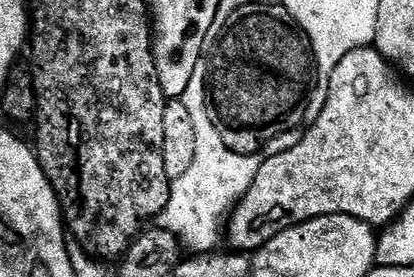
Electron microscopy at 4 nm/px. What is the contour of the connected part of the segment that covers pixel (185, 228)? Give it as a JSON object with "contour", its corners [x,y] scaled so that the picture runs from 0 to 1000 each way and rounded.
{"contour":[[[488,209],[478,238],[471,242],[469,267],[461,271],[459,310],[452,314],[452,329],[437,354],[447,383],[461,401],[461,422],[476,437],[471,451],[473,538],[469,585],[461,588],[461,606],[449,628],[437,632],[432,646],[413,661],[406,740],[389,776],[374,791],[382,823],[394,823],[403,838],[423,845],[440,888],[471,921],[481,913],[512,913],[531,888],[527,877],[531,863],[534,870],[539,863],[536,834],[546,791],[560,773],[575,729],[592,711],[604,675],[614,668],[616,639],[626,632],[626,610],[640,585],[643,567],[662,570],[664,560],[703,545],[720,516],[729,513],[729,487],[734,480],[729,462],[684,477],[684,484],[667,491],[664,502],[655,502],[652,516],[626,552],[585,556],[560,549],[536,513],[536,495],[514,451],[512,426],[507,419],[495,422],[493,372],[498,379],[505,350],[502,282],[505,224],[498,209]]]}

